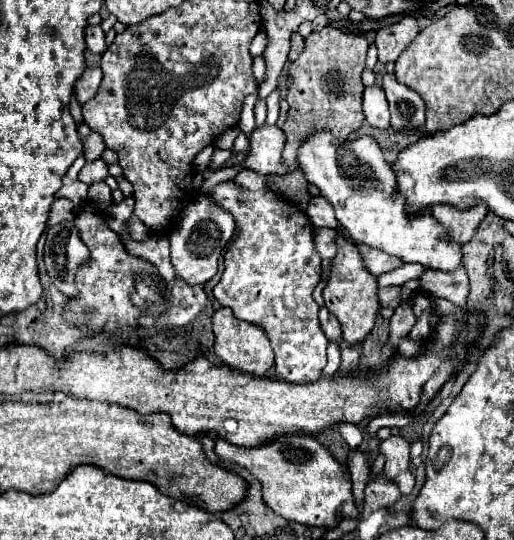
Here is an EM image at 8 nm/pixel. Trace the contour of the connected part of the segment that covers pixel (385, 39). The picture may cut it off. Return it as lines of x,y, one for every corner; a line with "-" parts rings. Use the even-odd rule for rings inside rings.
405,16
401,22
381,28
375,36
375,46
379,50
379,62
381,64
395,62
417,34
419,34
417,20
411,16

